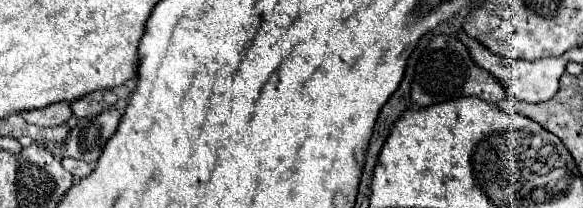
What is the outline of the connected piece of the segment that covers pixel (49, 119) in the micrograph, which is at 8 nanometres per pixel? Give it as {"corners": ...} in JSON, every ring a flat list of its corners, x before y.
{"corners":[[57,102,39,110,25,110,21,116,25,122,35,124,35,126,59,126,67,122,73,114,67,102]]}

